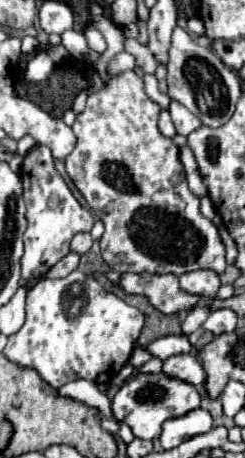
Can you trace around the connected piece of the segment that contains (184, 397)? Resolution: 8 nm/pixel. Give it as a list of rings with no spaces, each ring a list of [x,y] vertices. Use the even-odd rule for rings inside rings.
[[[163,371],[159,373],[135,373],[131,375],[121,389],[115,393],[111,401],[113,417],[117,421],[123,421],[131,427],[133,435],[139,439],[155,439],[161,435],[161,425],[167,419],[187,415],[191,409],[201,407],[201,395],[193,385],[187,385],[187,381],[179,381],[175,377],[167,377]]]

